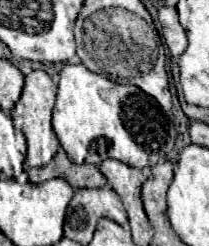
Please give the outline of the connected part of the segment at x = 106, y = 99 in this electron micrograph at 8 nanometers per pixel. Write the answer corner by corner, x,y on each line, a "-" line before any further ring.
67,64
59,76
61,80
57,90
57,102
53,108
53,130
71,162
99,164
105,158
115,158
129,166
145,168
157,164
165,154
171,152
177,130
171,118
155,102
155,98
147,96
143,90
139,90
133,84
115,84
109,78
87,70
83,64

